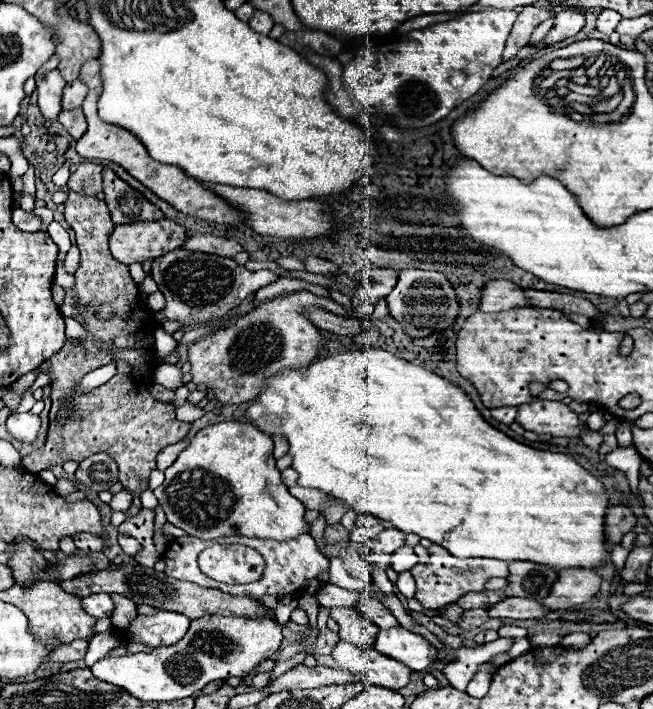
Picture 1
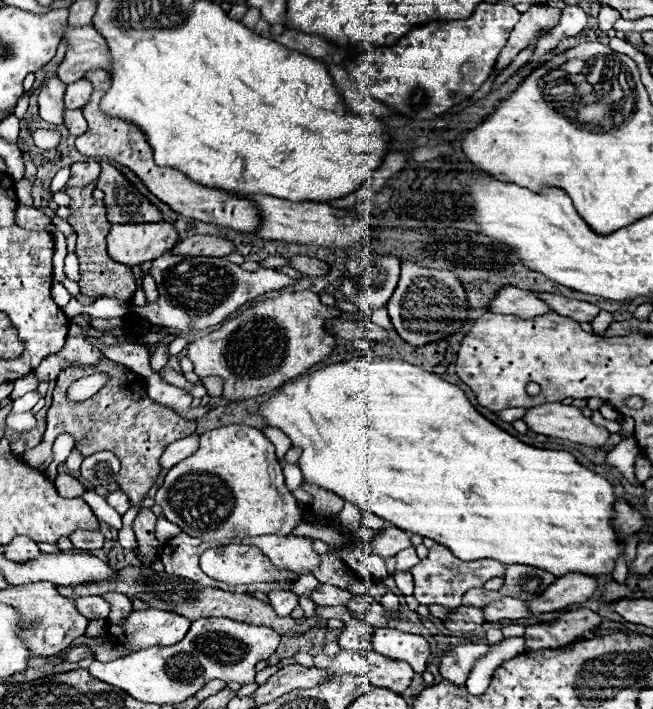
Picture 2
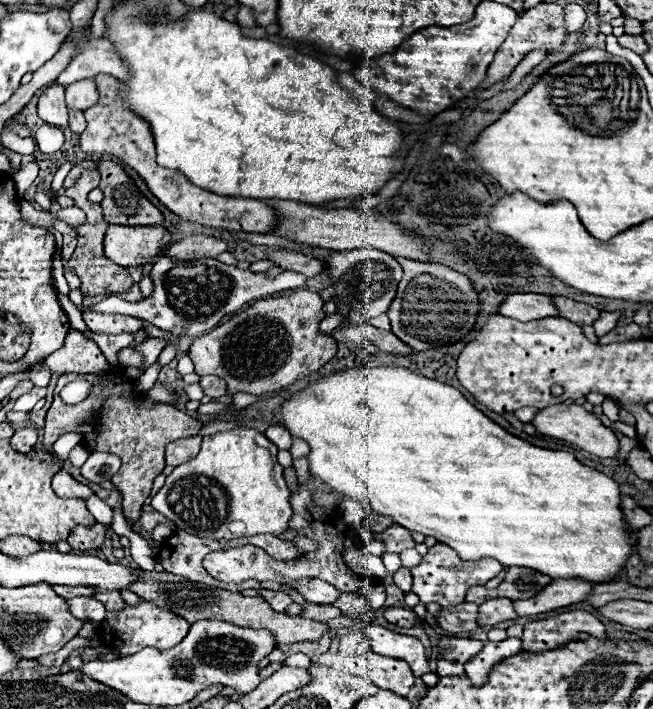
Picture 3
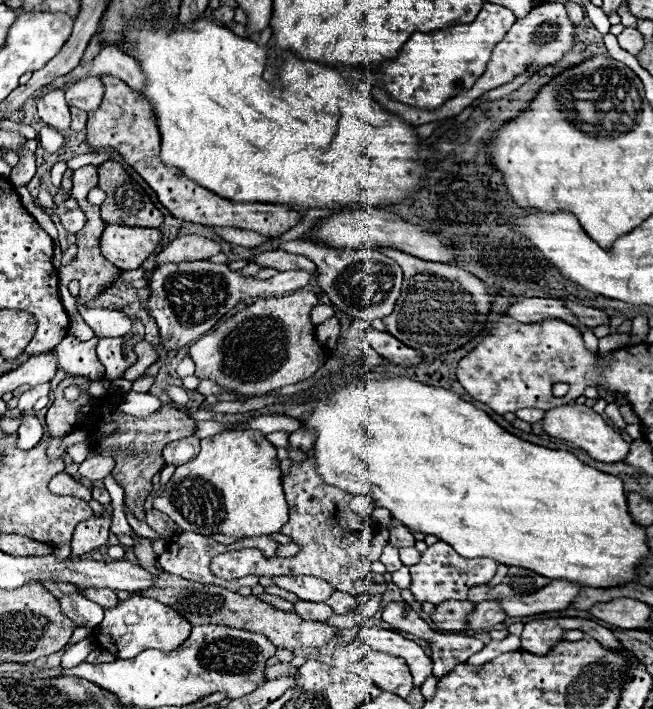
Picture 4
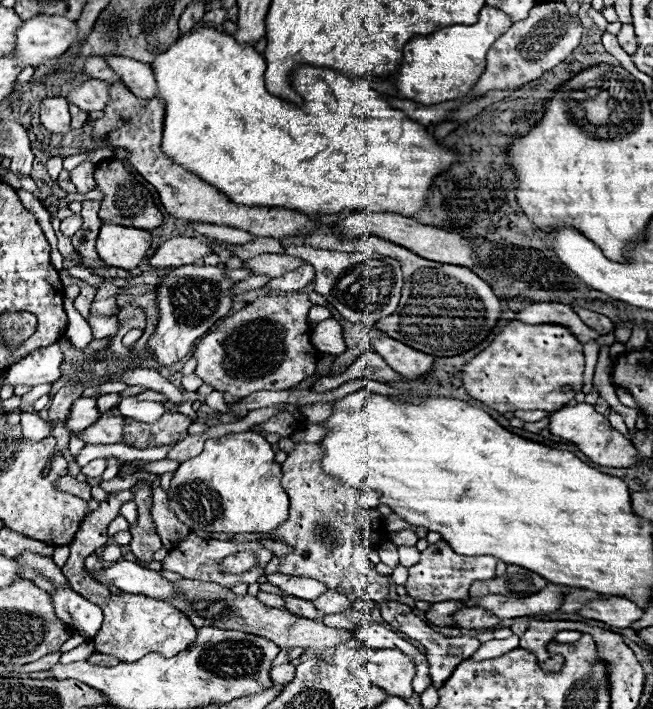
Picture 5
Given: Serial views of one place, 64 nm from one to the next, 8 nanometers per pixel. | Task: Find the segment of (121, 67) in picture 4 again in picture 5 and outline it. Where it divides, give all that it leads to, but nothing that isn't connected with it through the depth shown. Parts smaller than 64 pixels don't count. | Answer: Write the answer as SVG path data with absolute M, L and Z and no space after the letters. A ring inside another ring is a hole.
M104 56L106 64L122 78L122 82L138 98L156 98L156 80L148 64L124 58L124 56Z

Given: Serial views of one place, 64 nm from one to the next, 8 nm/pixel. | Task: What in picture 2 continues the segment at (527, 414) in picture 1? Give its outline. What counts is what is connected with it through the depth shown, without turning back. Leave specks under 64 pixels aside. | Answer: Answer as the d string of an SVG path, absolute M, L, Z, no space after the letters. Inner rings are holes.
M550 402L550 404L528 408L522 420L536 434L564 438L564 440L586 444L592 448L600 448L602 444L606 444L610 436L606 428L594 426L590 418L582 416L578 408L564 406L560 402Z

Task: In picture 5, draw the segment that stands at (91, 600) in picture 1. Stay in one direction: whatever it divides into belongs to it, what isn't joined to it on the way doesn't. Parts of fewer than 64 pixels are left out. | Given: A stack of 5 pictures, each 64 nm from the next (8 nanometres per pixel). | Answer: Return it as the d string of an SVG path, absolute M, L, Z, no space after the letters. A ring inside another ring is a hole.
M58 588L52 592L56 616L68 624L72 630L82 632L86 640L94 638L102 626L102 610L84 596L76 594L72 588Z

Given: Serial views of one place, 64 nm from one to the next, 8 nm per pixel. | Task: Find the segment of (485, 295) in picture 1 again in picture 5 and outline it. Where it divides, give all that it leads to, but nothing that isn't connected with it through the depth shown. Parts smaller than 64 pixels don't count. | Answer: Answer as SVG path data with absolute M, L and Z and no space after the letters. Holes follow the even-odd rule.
M530 302L526 308L516 312L516 320L520 320L522 324L562 324L570 328L580 342L600 337L596 330L588 328L578 318L578 314L568 304L560 302Z

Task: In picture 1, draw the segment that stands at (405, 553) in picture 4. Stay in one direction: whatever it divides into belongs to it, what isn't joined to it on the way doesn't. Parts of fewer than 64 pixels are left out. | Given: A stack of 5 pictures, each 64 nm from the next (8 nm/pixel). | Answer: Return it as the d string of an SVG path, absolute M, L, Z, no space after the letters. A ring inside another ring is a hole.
M402 546L400 550L396 550L394 554L392 554L392 568L396 570L396 572L404 572L404 570L410 570L410 568L414 568L418 564L418 556L414 554L414 550L410 548L410 546Z

